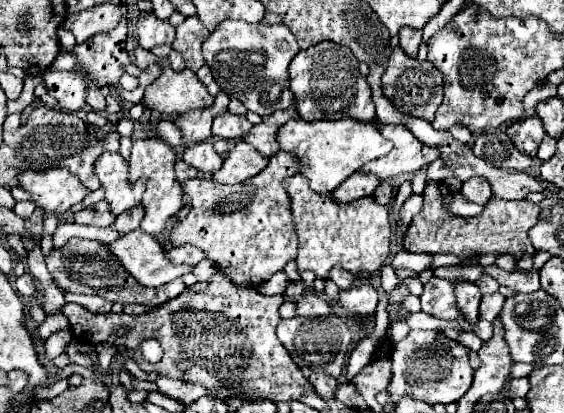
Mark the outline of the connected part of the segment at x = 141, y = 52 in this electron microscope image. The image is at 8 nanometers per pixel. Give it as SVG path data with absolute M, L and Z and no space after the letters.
M137 46L135 48L135 64L137 68L145 70L149 64L161 64L163 66L163 74L151 84L147 86L145 90L145 96L143 96L143 104L149 108L149 110L155 110L155 112L163 112L163 114L183 114L187 110L195 110L195 108L207 108L213 104L213 96L207 92L207 88L199 82L199 78L195 76L195 72L191 72L189 68L181 70L181 72L175 72L171 66L169 66L169 60L167 58L159 58L155 54L151 54L149 50Z

